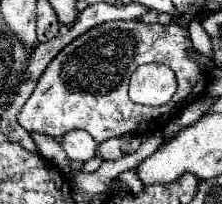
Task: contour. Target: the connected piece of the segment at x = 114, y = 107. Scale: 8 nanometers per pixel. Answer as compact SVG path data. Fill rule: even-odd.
M116 20L116 22L100 24L100 26L84 32L76 40L72 40L50 62L50 66L40 76L34 92L30 94L28 102L22 106L22 110L18 114L18 124L28 132L46 132L48 136L54 136L54 138L60 138L68 130L82 128L96 142L104 142L108 138L116 138L116 136L130 134L130 132L148 134L148 132L162 130L182 108L186 108L190 102L198 100L202 96L202 92L206 90L206 76L188 58L188 52L186 52L188 48L190 48L188 32L186 32L186 28L182 28L176 22L172 22L172 24L144 24L144 22L136 22L136 20L130 20L130 22ZM146 62L164 62L174 70L174 74L178 78L178 90L176 90L174 98L170 102L166 102L164 106L156 106L156 108L140 106L128 98L130 76L134 74L134 70L140 64L146 64Z

